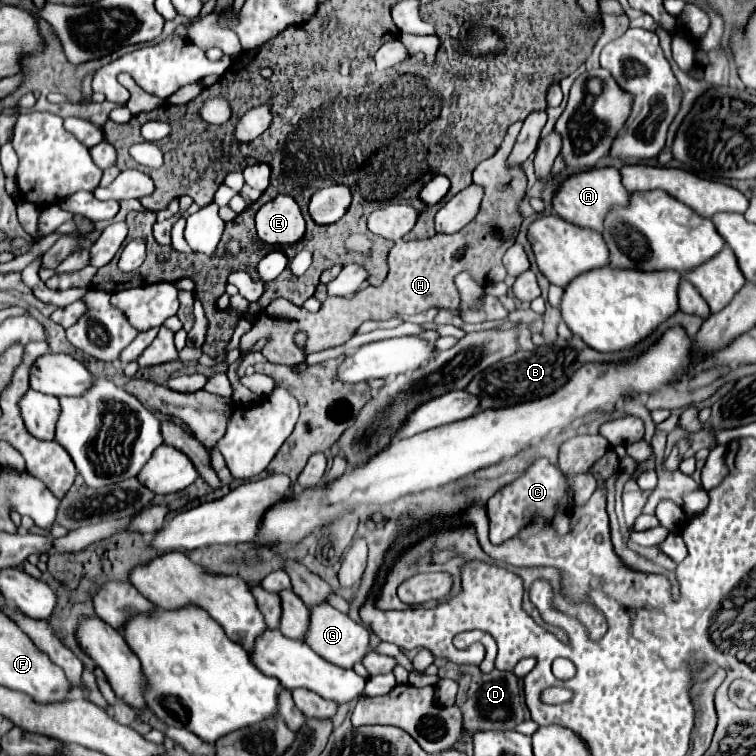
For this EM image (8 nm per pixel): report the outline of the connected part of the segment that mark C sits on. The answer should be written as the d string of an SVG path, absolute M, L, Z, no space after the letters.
M536 458L522 476L500 488L486 504L490 516L490 542L502 544L504 540L518 534L518 530L528 524L536 514L552 516L560 504L560 470L552 466L546 458Z

